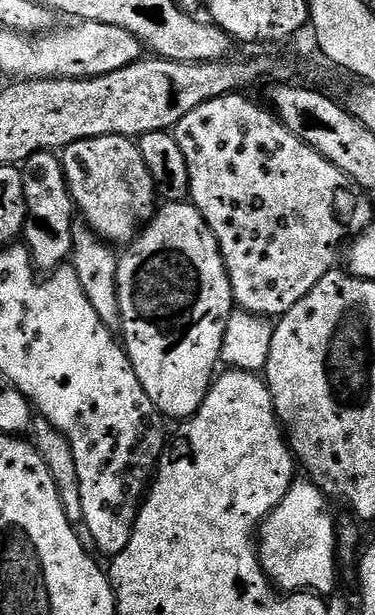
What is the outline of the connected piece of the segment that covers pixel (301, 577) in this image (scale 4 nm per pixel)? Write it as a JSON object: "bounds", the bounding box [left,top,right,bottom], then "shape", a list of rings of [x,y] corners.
{"bounds":[259,481,337,597],"shape":[[[296,481],[259,529],[259,560],[263,571],[283,593],[312,591],[320,597],[331,597],[335,590],[337,563],[337,527],[327,508],[328,496],[314,482]]]}

